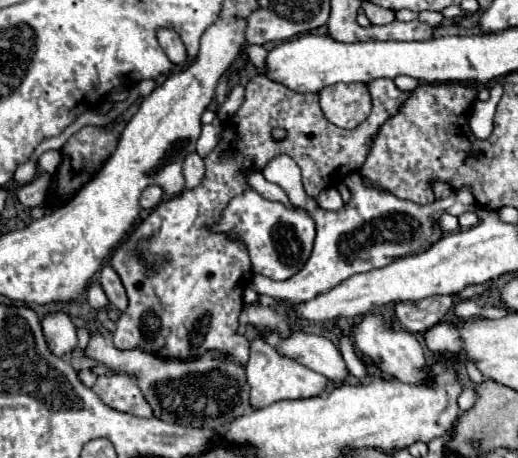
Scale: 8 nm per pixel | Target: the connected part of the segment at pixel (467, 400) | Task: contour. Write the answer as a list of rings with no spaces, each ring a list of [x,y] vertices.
[[[465,384],[459,398],[457,398],[457,404],[459,404],[459,414],[463,414],[463,410],[469,410],[475,404],[475,388]]]

